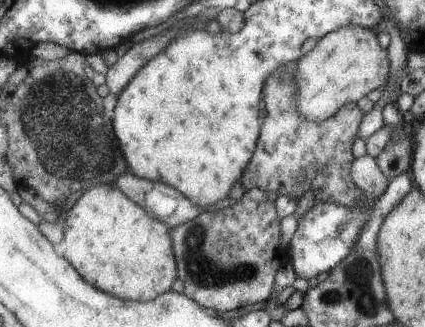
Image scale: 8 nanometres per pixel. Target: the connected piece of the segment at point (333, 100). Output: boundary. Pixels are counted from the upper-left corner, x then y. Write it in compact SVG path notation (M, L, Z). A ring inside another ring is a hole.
M342 26L324 36L319 44L298 61L297 100L300 115L306 119L323 122L338 113L347 103L360 101L374 89L387 84L390 77L390 55L380 45L378 33L373 28Z

